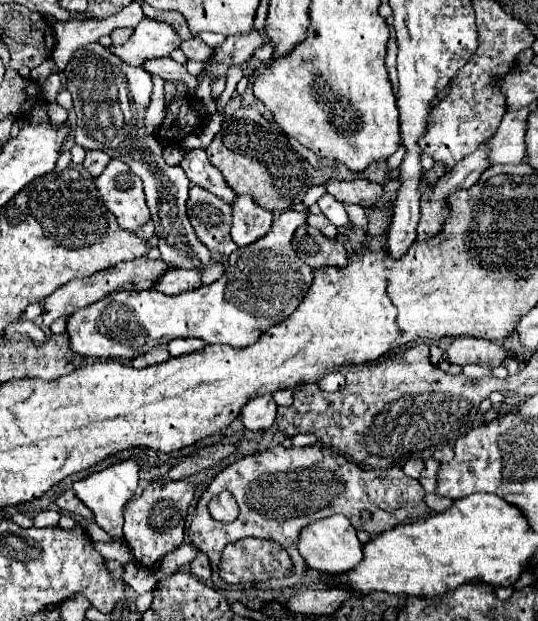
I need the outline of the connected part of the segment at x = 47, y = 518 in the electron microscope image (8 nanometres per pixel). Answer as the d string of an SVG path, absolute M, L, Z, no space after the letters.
M53 511L39 513L33 519L33 523L35 523L35 527L51 527L51 525L57 525L59 523L59 513L53 513Z

